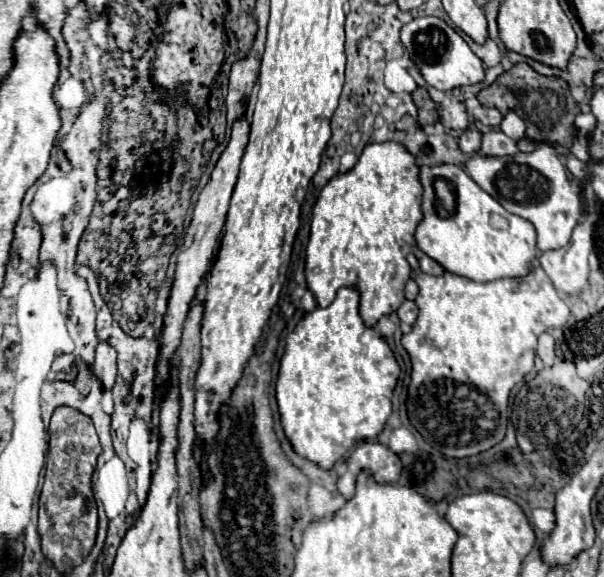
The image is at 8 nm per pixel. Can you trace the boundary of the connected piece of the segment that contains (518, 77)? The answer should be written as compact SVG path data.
M516 63L510 71L504 71L490 87L482 91L482 101L488 107L506 111L518 111L518 115L526 123L526 137L536 143L562 145L566 149L572 147L576 137L574 117L580 113L578 103L570 95L570 87L560 77L546 77L536 73L528 63Z

